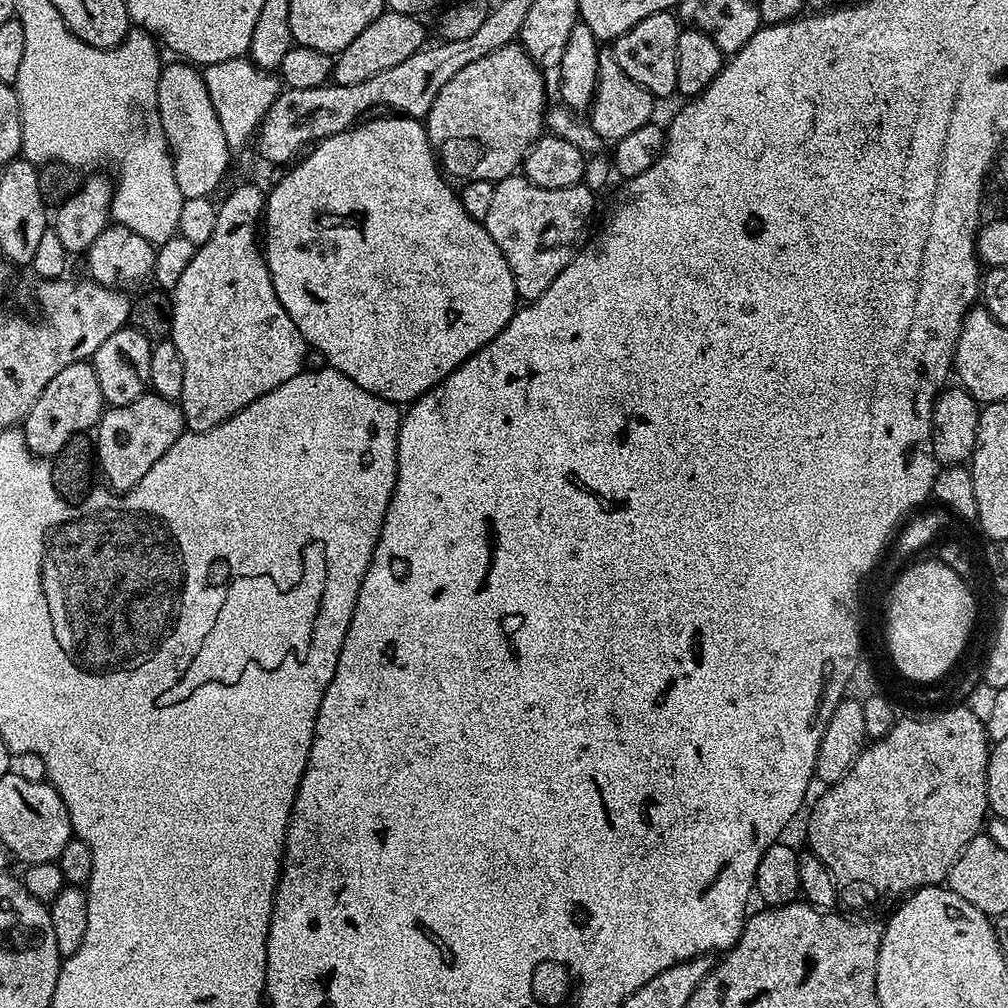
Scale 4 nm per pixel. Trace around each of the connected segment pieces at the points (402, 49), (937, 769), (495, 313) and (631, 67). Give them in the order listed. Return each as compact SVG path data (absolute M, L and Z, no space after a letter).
M385 10L381 12L346 50L342 50L335 57L331 79L338 84L353 84L363 82L378 74L378 70L390 70L390 66L398 66L398 62L406 62L419 48L425 47L424 28L419 24L416 16L407 16L401 12Z
M937 707L937 712L928 712L925 716L904 716L897 719L896 725L884 736L873 739L861 751L852 763L852 769L836 784L827 785L824 793L816 800L812 808L812 817L808 820L807 847L826 866L832 876L836 889L840 891L840 900L848 903L852 908L864 908L875 900L899 901L905 894L911 894L918 888L940 886L947 881L948 871L959 858L960 851L976 836L981 835L989 815L988 806L988 757L990 755L990 741L988 732L984 729L984 720L976 717L968 708Z
M384 114L381 120L372 119L365 119L344 132L319 141L303 157L305 160L301 159L295 165L297 168L293 172L286 173L273 186L272 192L270 188L266 196L266 259L272 285L278 294L278 302L282 302L294 326L298 326L305 345L311 351L313 348L314 351L320 352L321 358L324 359L321 361L327 367L346 374L350 382L358 382L362 390L370 390L370 394L388 400L391 404L407 406L426 395L432 388L438 387L454 369L462 366L462 362L469 360L482 346L490 343L516 313L518 297L514 286L514 274L502 250L498 250L494 238L490 238L483 223L470 218L470 214L462 210L457 189L447 184L449 181L438 167L436 153L428 140L427 127L419 119L403 114Z
M671 11L650 14L650 18L642 18L638 26L626 30L626 34L619 36L611 45L612 56L653 97L673 95L676 92L676 79L678 78L678 34L682 30L682 24Z

